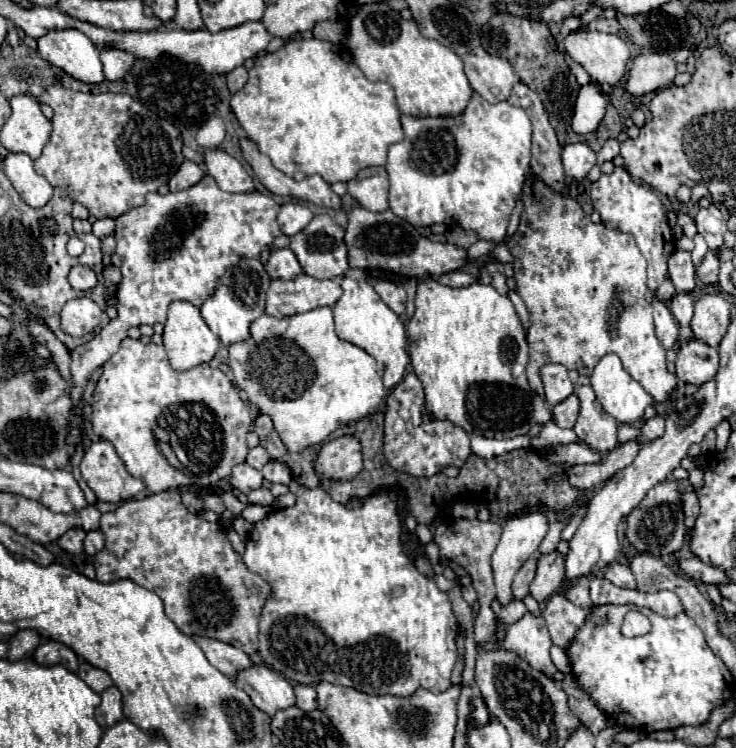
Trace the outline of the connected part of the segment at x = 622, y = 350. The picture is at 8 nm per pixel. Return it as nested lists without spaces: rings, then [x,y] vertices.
[[[531,176],[525,180],[523,184],[523,214],[521,214],[521,222],[519,222],[519,228],[517,232],[507,240],[507,246],[509,246],[509,252],[513,254],[513,270],[515,270],[515,280],[517,280],[517,294],[523,298],[525,306],[527,306],[527,312],[529,312],[529,330],[527,330],[527,342],[529,342],[529,366],[527,366],[527,378],[529,378],[529,384],[531,388],[541,394],[541,382],[539,380],[539,370],[549,364],[549,362],[557,362],[557,364],[563,364],[567,370],[577,370],[579,374],[585,374],[589,376],[595,368],[595,364],[605,356],[605,354],[617,354],[623,362],[623,368],[637,380],[643,384],[643,388],[655,398],[655,402],[665,402],[679,386],[679,380],[675,374],[669,374],[667,370],[667,364],[665,364],[665,358],[667,358],[667,352],[665,348],[659,344],[657,336],[655,336],[655,326],[653,326],[653,316],[651,316],[651,300],[653,300],[653,292],[647,288],[647,262],[643,258],[643,254],[639,252],[637,244],[635,244],[635,238],[631,234],[625,234],[625,232],[619,232],[619,230],[609,230],[605,228],[603,224],[593,224],[589,216],[585,216],[581,204],[571,198],[569,194],[555,194],[547,184],[543,184],[543,180],[539,180],[539,176]]]

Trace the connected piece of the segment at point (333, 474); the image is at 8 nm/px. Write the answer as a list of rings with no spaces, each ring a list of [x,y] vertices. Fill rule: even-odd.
[[[339,436],[325,442],[315,458],[315,472],[327,480],[351,480],[361,472],[361,468],[363,454],[355,436]]]

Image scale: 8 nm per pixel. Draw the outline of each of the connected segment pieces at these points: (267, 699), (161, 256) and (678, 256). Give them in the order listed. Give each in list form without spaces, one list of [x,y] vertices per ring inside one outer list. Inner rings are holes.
[[[251,666],[249,670],[239,672],[235,684],[249,694],[259,710],[269,716],[295,704],[295,694],[287,678],[267,666]]]
[[[207,174],[199,184],[181,190],[181,192],[169,192],[169,194],[159,194],[151,192],[147,196],[147,202],[139,208],[133,208],[125,212],[123,216],[115,218],[115,242],[117,242],[117,254],[121,258],[121,282],[117,286],[117,312],[119,316],[111,320],[91,342],[81,344],[71,352],[71,404],[73,404],[73,416],[69,420],[69,436],[67,442],[73,446],[79,446],[83,442],[83,418],[81,414],[75,414],[75,406],[81,404],[83,400],[83,390],[91,378],[91,372],[99,366],[103,366],[117,350],[119,342],[127,336],[127,330],[131,326],[141,326],[141,324],[155,324],[155,322],[165,322],[167,320],[167,306],[175,300],[187,300],[193,306],[201,308],[203,302],[215,292],[217,280],[223,276],[223,272],[231,266],[237,264],[241,258],[257,258],[271,242],[281,234],[281,228],[277,224],[277,212],[281,204],[273,200],[267,194],[261,192],[243,192],[243,194],[231,194],[223,192],[215,180]]]
[[[675,250],[669,258],[669,278],[677,292],[691,292],[695,288],[695,272],[689,252]]]

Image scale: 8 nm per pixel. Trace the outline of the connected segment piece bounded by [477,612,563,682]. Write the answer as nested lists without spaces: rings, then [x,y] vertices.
[[[525,614],[519,622],[509,626],[505,638],[501,642],[481,642],[477,644],[477,650],[491,652],[491,650],[511,650],[521,660],[527,660],[531,668],[543,672],[545,676],[551,676],[553,680],[563,680],[563,672],[555,668],[555,664],[549,658],[551,638],[545,626],[543,618],[535,618],[533,614]]]

